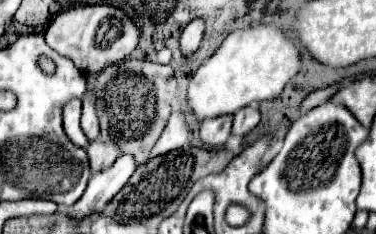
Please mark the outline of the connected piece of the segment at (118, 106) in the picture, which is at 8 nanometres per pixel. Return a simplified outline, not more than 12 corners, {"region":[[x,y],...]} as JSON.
{"region":[[133,58],[95,78],[101,140],[143,162],[171,114],[169,66]]}

